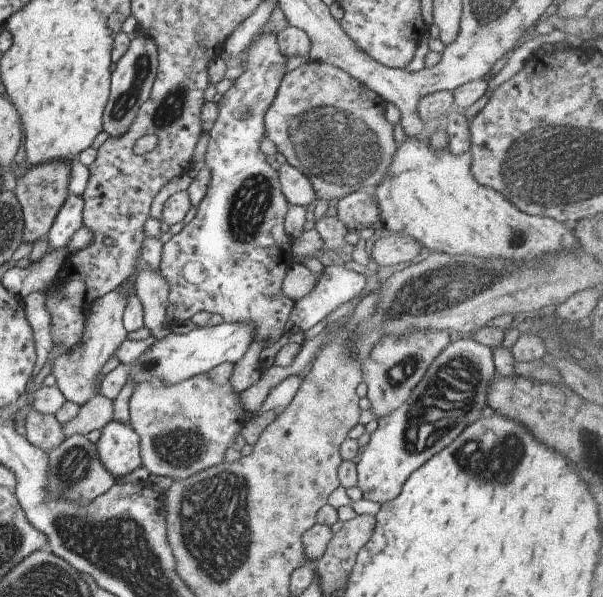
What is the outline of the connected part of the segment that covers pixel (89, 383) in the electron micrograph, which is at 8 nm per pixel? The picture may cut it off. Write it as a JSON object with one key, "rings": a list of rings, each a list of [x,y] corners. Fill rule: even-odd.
{"rings":[[[140,261],[131,277],[121,281],[116,289],[91,301],[79,343],[69,353],[62,353],[51,361],[51,375],[55,377],[57,389],[61,391],[67,401],[81,406],[98,393],[100,383],[97,377],[99,377],[99,371],[126,337],[121,319],[125,309],[125,297],[127,297],[125,293],[127,291],[135,293],[135,277],[139,271],[143,271],[142,266],[143,261]]]}

